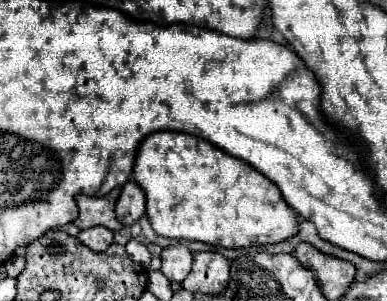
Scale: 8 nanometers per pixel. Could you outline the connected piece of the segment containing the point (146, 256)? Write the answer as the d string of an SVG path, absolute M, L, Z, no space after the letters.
M130 239L130 241L126 243L126 251L128 251L128 255L130 255L130 257L132 257L136 263L142 263L144 267L148 267L148 265L150 265L152 255L150 255L148 247L146 247L146 245L142 245L140 241Z

